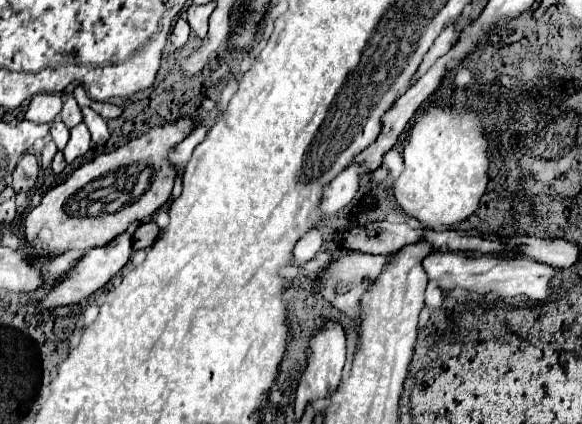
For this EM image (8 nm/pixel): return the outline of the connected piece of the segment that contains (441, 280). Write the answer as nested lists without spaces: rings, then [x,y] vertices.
[[[442,247],[423,259],[423,269],[429,275],[429,281],[439,283],[439,289],[443,293],[463,291],[463,293],[481,295],[481,297],[493,295],[495,299],[527,295],[537,302],[545,301],[553,293],[549,279],[555,273],[555,269],[549,265],[537,263],[529,257],[515,257],[515,259],[513,257],[489,257],[489,255],[467,257],[465,253],[453,253],[447,247]]]

